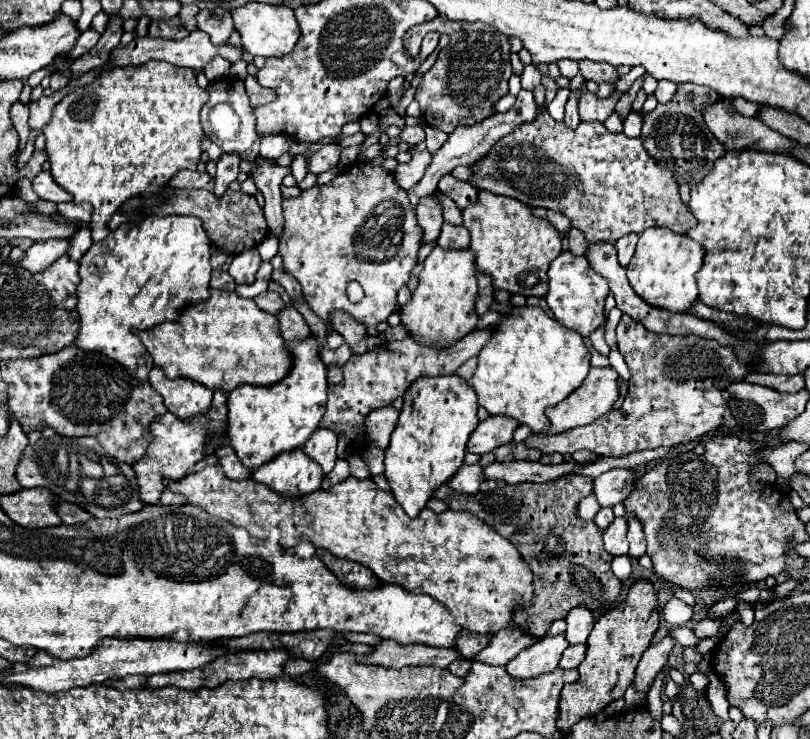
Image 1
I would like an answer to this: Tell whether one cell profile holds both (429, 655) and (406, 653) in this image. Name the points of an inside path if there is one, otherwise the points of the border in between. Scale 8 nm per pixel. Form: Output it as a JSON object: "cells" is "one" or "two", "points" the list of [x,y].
{"cells":"one","points":[[418,654]]}

